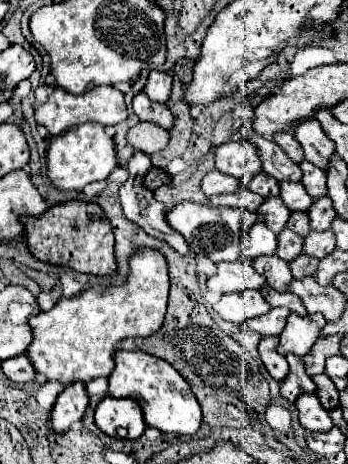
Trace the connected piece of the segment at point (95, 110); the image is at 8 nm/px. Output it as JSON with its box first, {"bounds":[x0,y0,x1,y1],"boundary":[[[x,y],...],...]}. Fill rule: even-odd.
{"bounds":[35,86,127,136],"boundary":[[[55,86],[49,100],[35,110],[35,120],[37,120],[37,124],[45,126],[51,136],[57,136],[57,134],[61,134],[77,124],[83,124],[83,122],[99,122],[103,126],[123,122],[123,120],[127,120],[127,106],[125,106],[123,94],[113,86],[97,86],[81,96],[75,96],[63,88]]]}

